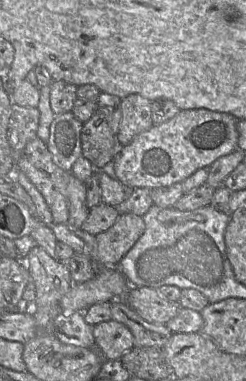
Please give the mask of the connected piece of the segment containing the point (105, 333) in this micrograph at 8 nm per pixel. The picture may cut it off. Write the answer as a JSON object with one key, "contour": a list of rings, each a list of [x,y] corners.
{"contour":[[[109,320],[93,326],[95,349],[104,360],[119,360],[134,347],[134,338],[127,326]]]}

